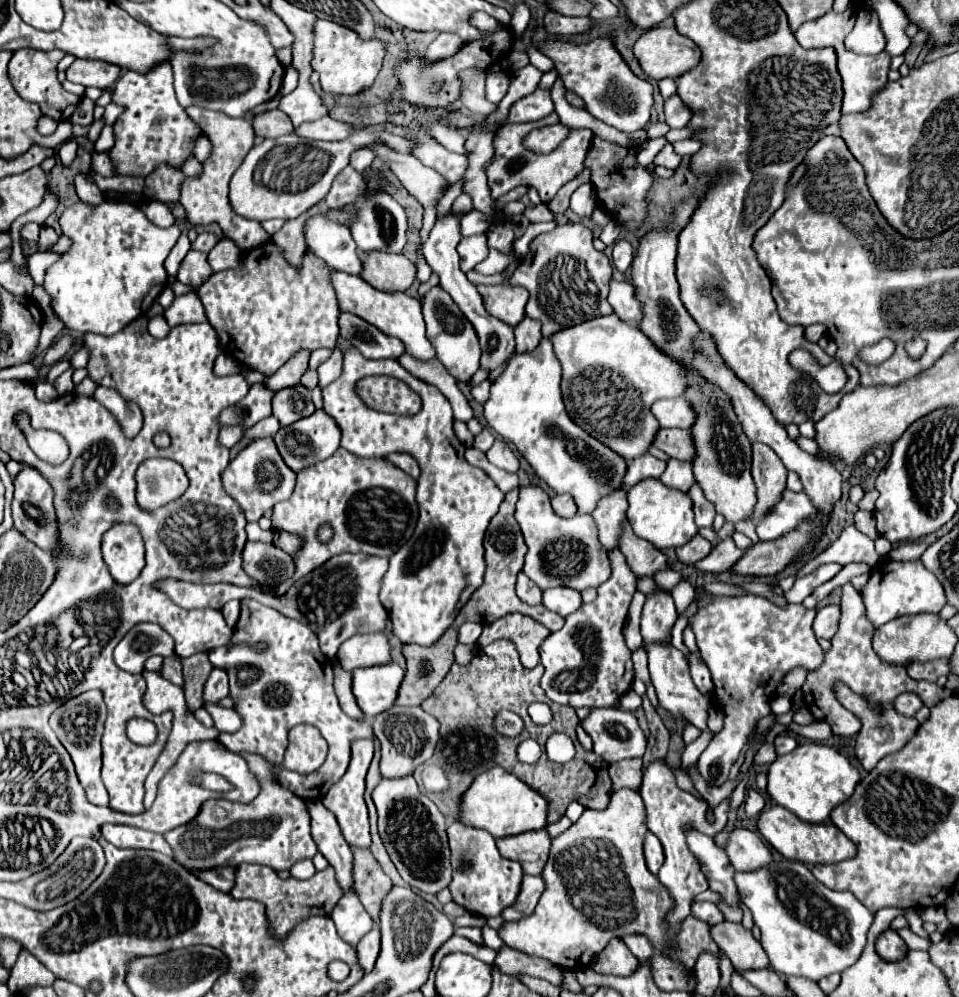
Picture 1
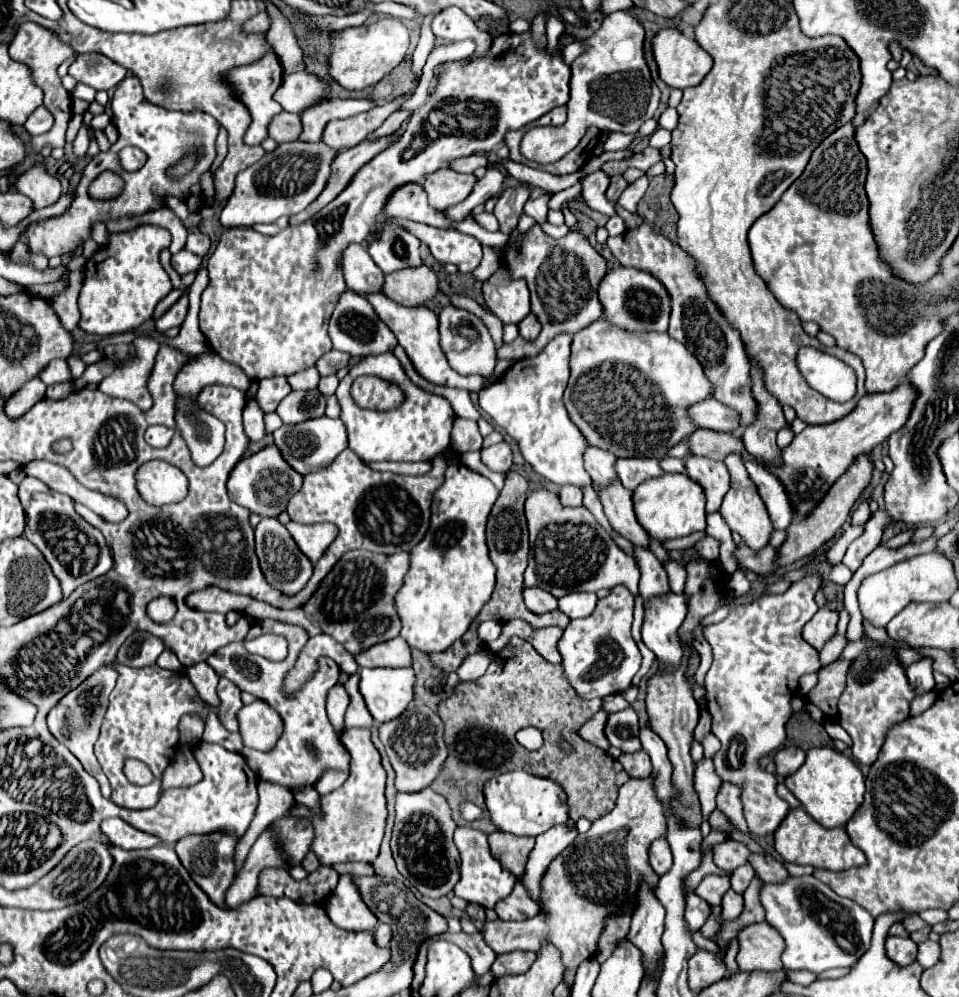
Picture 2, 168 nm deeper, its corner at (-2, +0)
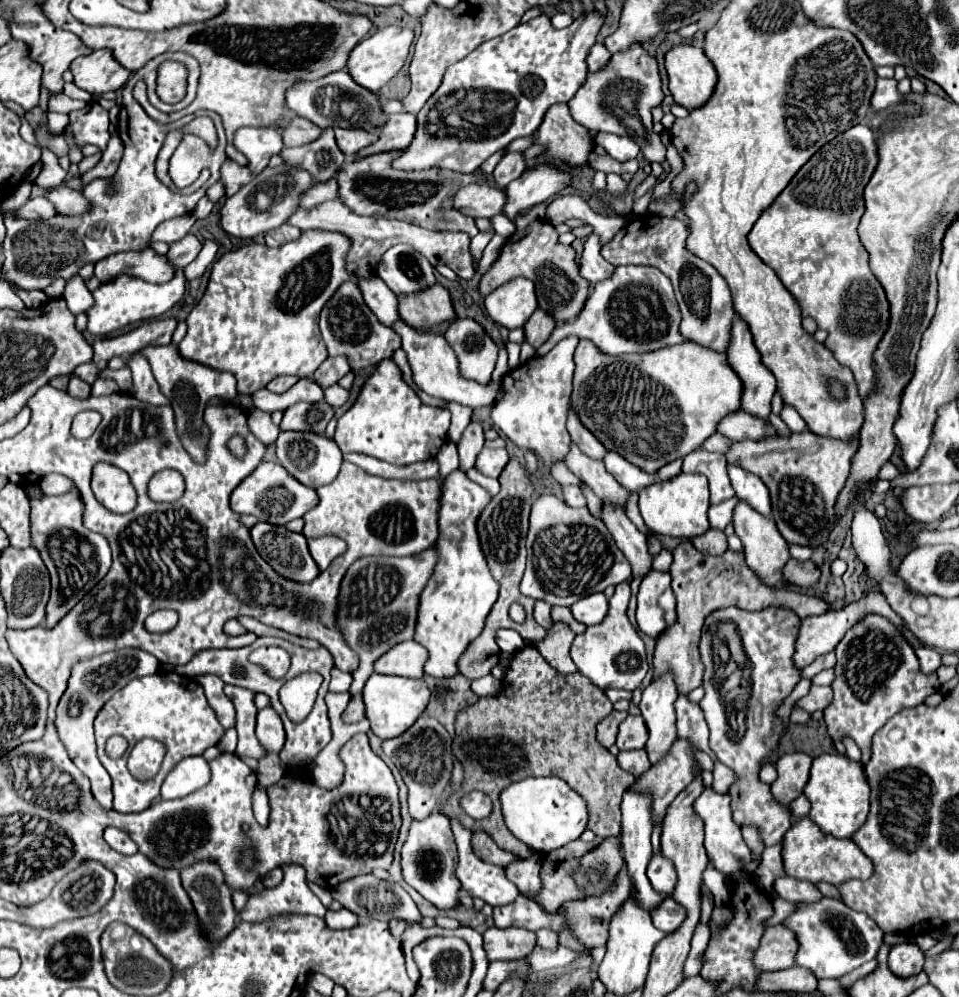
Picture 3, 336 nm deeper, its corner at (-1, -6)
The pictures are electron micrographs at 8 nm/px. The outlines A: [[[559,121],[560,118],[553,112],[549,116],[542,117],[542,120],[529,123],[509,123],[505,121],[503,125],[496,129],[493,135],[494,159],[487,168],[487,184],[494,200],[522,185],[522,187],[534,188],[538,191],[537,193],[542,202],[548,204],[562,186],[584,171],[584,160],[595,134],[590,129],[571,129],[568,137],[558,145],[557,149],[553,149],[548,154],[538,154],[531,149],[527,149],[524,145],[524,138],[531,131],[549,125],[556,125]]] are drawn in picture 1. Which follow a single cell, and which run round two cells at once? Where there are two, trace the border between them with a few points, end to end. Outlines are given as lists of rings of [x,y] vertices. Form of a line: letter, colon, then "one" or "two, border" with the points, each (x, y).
A: one

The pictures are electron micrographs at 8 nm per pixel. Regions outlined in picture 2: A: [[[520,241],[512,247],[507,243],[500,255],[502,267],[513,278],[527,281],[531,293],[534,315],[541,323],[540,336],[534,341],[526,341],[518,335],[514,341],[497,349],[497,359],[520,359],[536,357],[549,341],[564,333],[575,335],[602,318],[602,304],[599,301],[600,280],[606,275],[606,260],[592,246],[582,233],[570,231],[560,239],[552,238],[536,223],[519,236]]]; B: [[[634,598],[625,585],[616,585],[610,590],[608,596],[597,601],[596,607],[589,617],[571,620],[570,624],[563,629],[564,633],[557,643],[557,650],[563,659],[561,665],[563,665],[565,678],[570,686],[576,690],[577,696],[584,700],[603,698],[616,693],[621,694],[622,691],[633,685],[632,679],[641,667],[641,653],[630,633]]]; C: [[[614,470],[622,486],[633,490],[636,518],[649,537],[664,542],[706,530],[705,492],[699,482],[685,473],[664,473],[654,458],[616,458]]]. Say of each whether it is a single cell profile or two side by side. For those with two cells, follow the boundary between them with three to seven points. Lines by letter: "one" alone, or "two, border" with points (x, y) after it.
A: one
B: one
C: two, border (663, 472), (659, 476), (647, 478), (632, 489)

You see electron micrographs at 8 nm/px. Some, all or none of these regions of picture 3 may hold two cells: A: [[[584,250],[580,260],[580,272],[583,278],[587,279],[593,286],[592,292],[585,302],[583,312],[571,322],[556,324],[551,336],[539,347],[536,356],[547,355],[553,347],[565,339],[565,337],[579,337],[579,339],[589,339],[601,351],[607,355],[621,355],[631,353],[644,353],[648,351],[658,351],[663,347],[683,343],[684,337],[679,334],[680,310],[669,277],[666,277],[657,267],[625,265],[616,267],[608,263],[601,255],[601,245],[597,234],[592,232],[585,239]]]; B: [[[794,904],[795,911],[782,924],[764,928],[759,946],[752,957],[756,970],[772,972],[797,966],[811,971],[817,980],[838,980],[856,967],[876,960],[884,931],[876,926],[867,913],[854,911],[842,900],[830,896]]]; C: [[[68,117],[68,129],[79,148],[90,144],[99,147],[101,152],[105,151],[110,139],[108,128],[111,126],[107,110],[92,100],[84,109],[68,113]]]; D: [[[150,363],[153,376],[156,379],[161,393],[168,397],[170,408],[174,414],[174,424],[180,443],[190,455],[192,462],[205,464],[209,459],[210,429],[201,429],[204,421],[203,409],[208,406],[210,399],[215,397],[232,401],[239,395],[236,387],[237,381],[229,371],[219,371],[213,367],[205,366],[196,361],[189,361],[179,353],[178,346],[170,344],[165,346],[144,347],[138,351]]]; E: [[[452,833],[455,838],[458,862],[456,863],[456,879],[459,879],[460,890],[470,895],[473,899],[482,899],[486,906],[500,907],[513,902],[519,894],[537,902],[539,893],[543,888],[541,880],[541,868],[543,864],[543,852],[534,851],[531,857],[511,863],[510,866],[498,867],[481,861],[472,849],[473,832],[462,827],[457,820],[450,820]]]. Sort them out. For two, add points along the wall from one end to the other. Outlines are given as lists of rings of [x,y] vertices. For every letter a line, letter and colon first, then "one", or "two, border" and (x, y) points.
A: two, border (616, 268), (607, 278), (597, 282), (593, 287)
B: two, border (782, 924), (794, 936), (797, 944), (793, 957), (794, 965)
C: one
D: one
E: two, border (505, 868), (504, 873), (516, 886), (519, 893)

